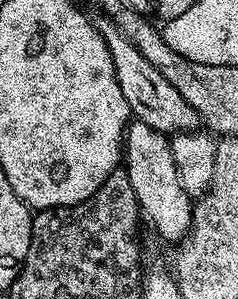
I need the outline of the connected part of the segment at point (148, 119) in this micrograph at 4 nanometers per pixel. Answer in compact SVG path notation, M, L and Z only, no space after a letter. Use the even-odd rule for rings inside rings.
M101 17L96 27L106 40L106 48L110 48L114 72L118 76L118 88L122 88L122 96L126 96L126 104L132 109L135 121L150 124L150 128L169 136L197 129L201 125L198 112L194 112L194 108L182 100L182 92L178 92L178 88L174 88L174 84L170 84L170 80L166 80L166 76L162 76L162 72L158 72L158 68L154 68L154 64L150 64L150 60L146 60L138 48L134 48L134 44L130 44L130 40L126 40L111 18Z

